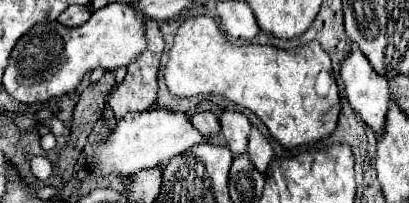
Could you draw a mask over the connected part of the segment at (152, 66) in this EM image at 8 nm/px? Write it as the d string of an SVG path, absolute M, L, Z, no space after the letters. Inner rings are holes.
M146 19L146 41L148 41L146 51L140 55L140 59L136 59L134 63L128 65L126 79L120 85L116 85L114 91L108 95L108 105L114 111L116 119L122 119L130 111L146 111L146 109L152 109L156 105L156 99L158 99L158 69L160 69L160 57L162 57L162 51L164 51L164 37L162 37L160 27L154 19Z

